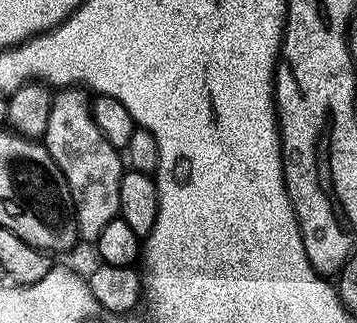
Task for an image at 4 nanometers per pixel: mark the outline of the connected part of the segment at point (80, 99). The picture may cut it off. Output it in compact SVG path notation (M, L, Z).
M56 89L49 108L49 124L41 139L57 168L61 168L67 177L75 205L75 218L79 222L79 237L87 244L93 244L97 236L101 236L109 220L119 217L121 180L125 173L124 159L120 151L105 140L101 128L97 128L91 104L92 99L86 89Z

